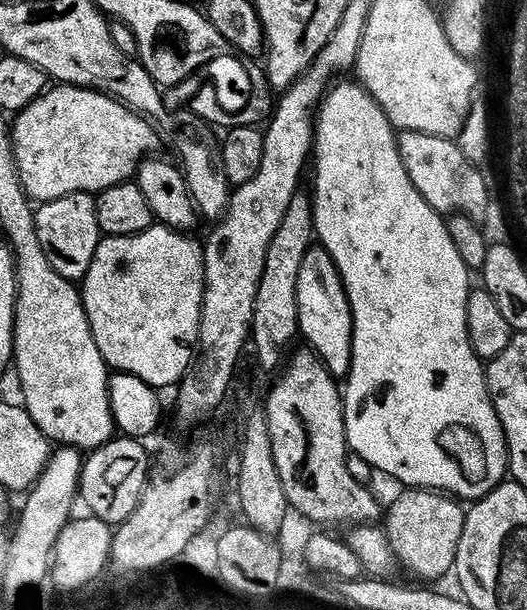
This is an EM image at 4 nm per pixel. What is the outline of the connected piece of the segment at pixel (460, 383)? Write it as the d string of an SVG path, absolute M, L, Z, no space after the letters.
M338 80L321 98L321 104L315 113L315 128L313 130L313 147L311 150L311 173L313 169L313 189L311 188L311 200L313 202L313 232L316 240L319 242L320 248L329 252L331 259L335 263L335 267L341 276L341 282L345 285L345 293L349 297L349 306L353 312L353 350L351 351L351 363L349 364L349 372L343 381L343 404L345 407L345 444L349 446L354 454L357 453L369 465L374 465L381 473L390 473L397 481L402 481L402 486L416 487L418 489L431 489L440 491L446 495L452 495L457 499L476 499L482 497L484 493L489 493L500 483L507 473L507 454L505 451L505 432L499 423L499 415L493 406L493 400L489 394L489 388L485 382L485 365L482 358L478 357L477 352L471 347L469 336L467 335L467 295L471 288L469 276L471 270L465 265L463 259L460 258L459 251L456 250L455 243L452 242L451 235L448 234L446 218L437 210L432 209L427 203L427 199L423 199L423 195L419 195L419 191L415 191L415 183L411 183L411 179L407 175L407 171L403 167L403 159L397 150L397 133L394 130L393 124L387 119L385 112L379 107L379 103L373 98L364 85L356 80L350 81Z

